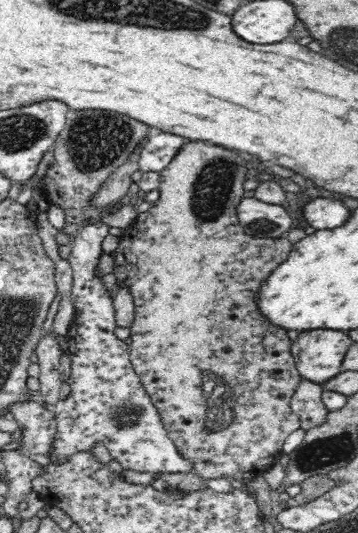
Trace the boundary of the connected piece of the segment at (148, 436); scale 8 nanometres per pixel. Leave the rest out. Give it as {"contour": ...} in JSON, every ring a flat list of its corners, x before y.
{"contour":[[102,221,80,227,72,236,71,253,68,257,72,269,72,306,74,306,74,319,70,323,66,335,67,353,71,359,71,375,67,380,70,386,70,395,66,400,59,400,51,409,55,413,57,432,51,445,51,453,57,461,64,461,66,457,80,452,90,451,97,443,106,447,110,458,116,460,125,471,142,473,180,473,190,472,192,462,185,460,178,454,174,442,170,439,168,430,162,423,156,406,144,389,138,374,134,371,129,358,130,346,124,340,118,339,115,334,117,319,111,293,103,284,100,274,100,258,104,253,103,239,108,235,109,227]]}

